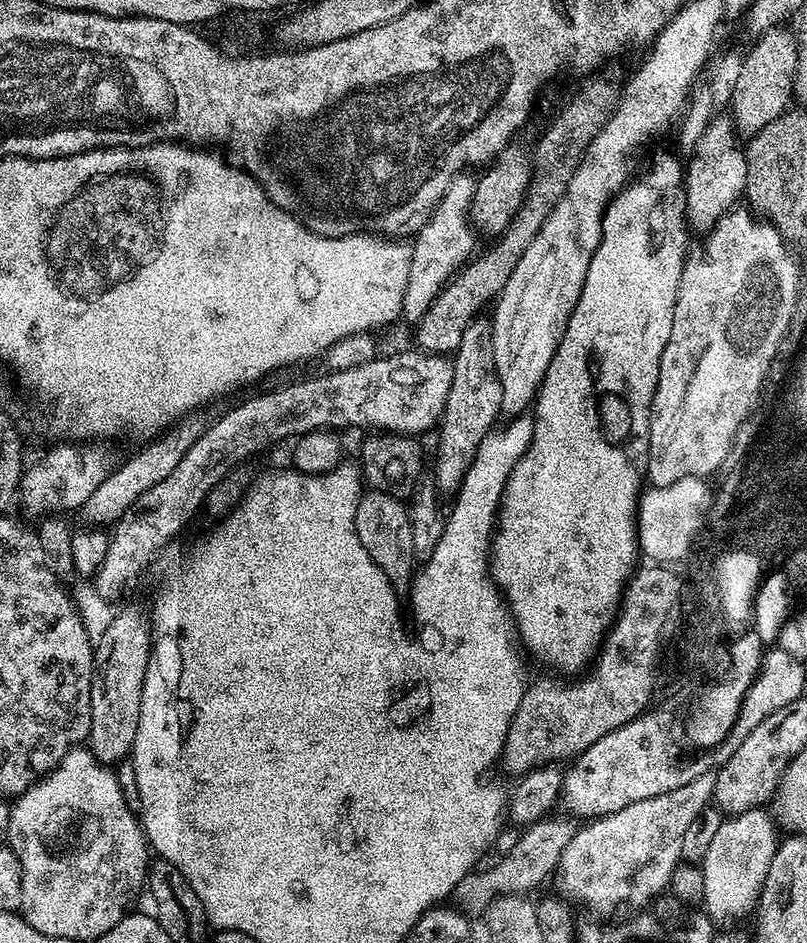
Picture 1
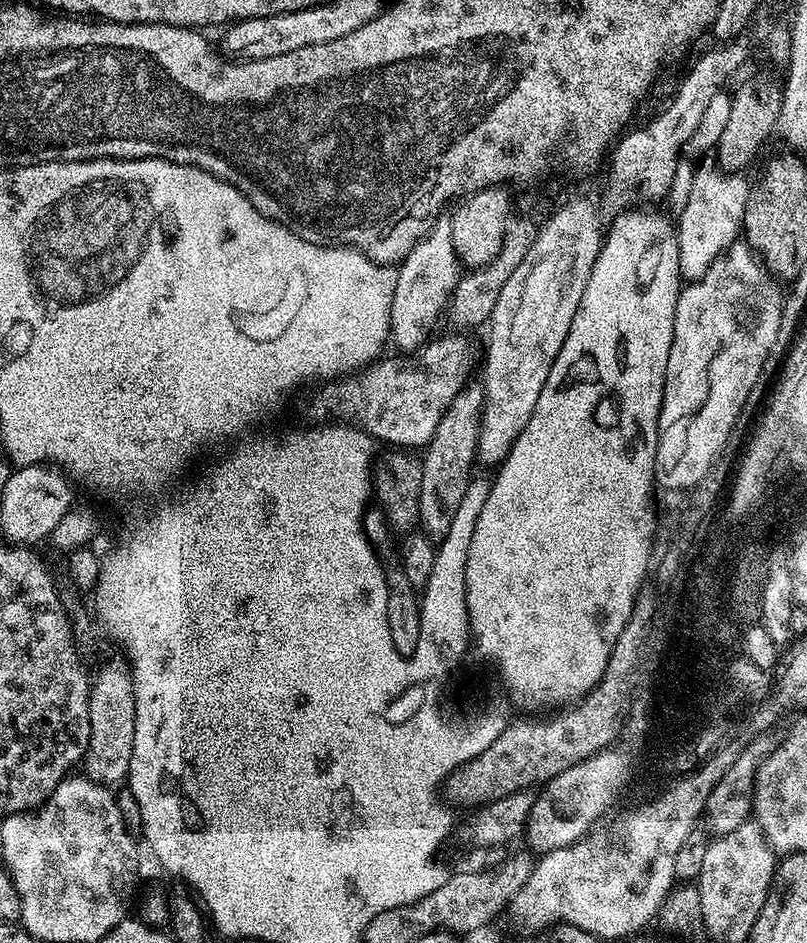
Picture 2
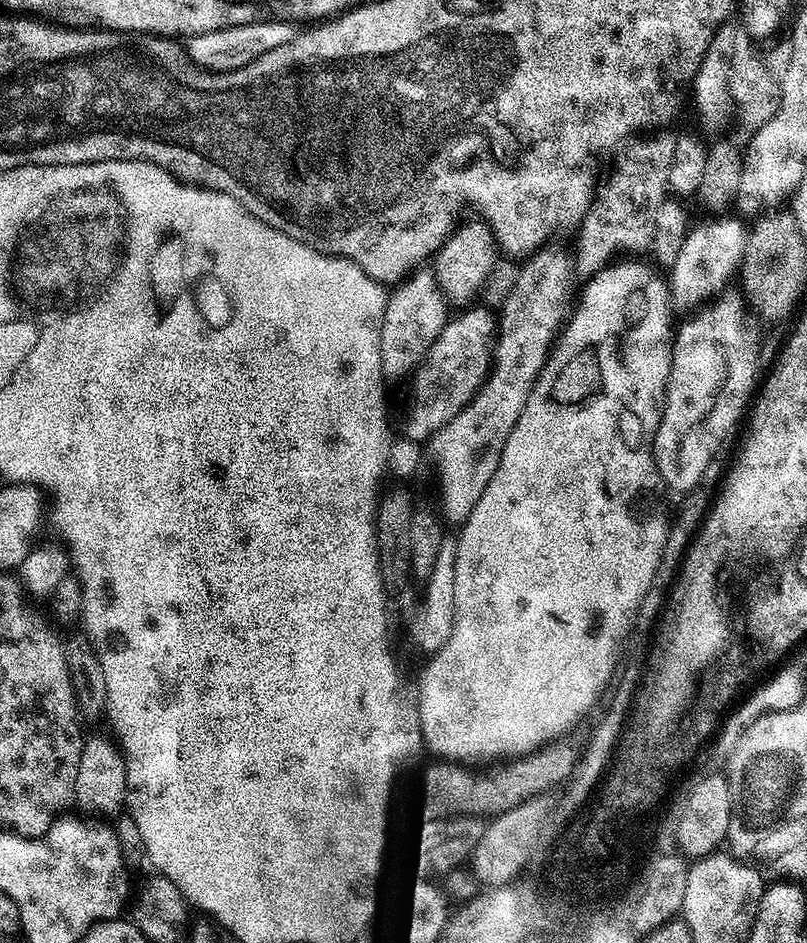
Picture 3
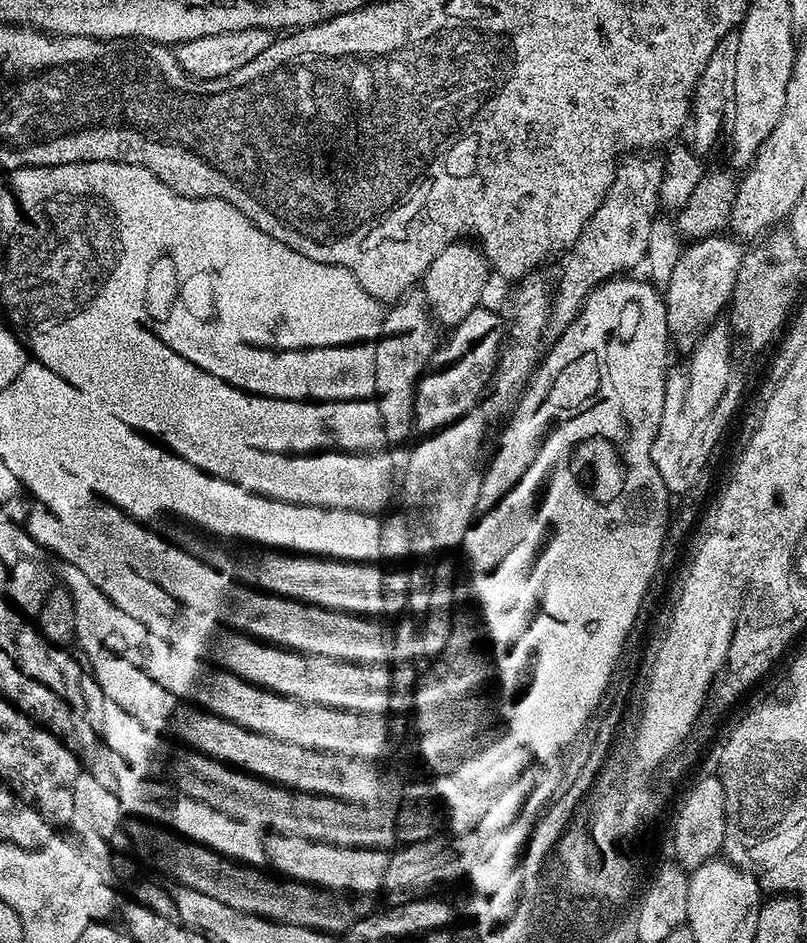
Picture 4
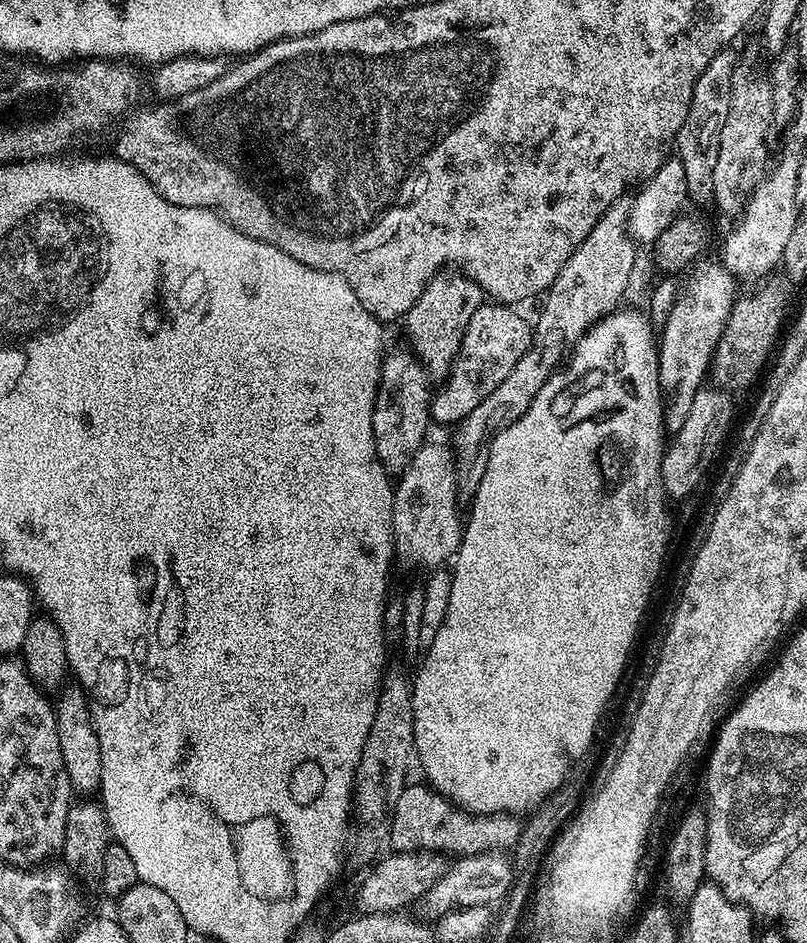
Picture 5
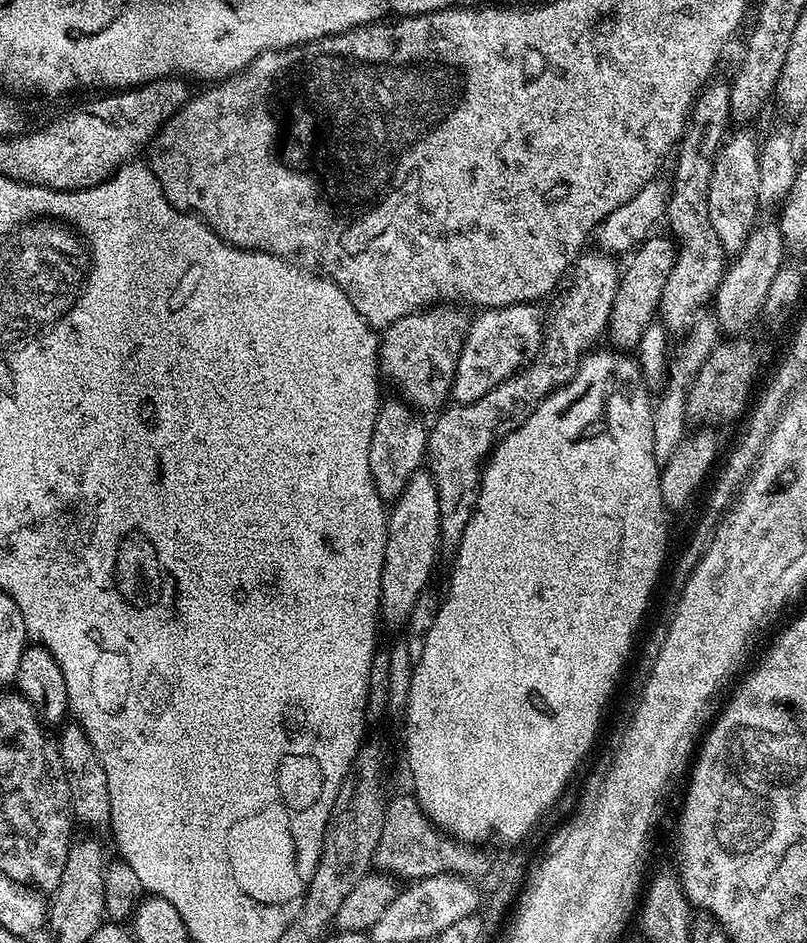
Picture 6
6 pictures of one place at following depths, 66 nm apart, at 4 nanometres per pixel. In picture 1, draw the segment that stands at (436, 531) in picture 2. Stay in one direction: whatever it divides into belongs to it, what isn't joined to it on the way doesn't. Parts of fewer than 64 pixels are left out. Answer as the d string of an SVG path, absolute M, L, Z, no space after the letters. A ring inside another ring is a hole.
M475 318L470 321L451 357L450 394L446 394L446 406L443 414L440 415L438 425L440 437L436 440L436 465L432 468L432 476L436 479L434 488L437 493L454 494L460 489L466 470L476 457L482 438L486 438L486 434L492 431L497 423L496 416L501 415L502 388L492 353L492 322L488 318L482 319Z

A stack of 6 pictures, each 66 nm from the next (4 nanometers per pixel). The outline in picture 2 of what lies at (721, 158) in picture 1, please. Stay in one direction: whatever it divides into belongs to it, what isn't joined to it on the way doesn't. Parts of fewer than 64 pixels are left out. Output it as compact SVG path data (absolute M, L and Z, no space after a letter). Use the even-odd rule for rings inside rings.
M715 163L712 164L700 164L695 169L690 198L676 224L680 274L688 282L700 280L702 274L706 274L706 270L710 270L712 263L720 257L721 252L737 243L748 205L749 181L744 181L740 174L725 174Z

